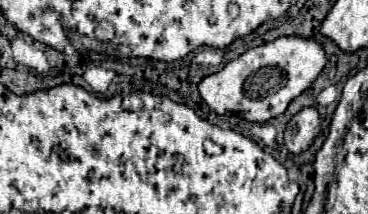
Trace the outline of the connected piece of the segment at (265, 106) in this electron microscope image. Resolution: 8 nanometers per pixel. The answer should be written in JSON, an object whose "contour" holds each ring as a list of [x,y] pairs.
{"contour":[[[277,37],[275,41],[247,49],[243,55],[229,61],[221,71],[203,77],[197,89],[201,99],[217,115],[249,113],[241,117],[253,123],[263,123],[279,117],[295,97],[309,89],[325,63],[325,51],[317,41],[303,37]]]}

